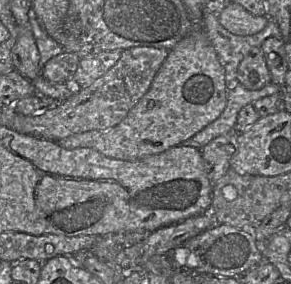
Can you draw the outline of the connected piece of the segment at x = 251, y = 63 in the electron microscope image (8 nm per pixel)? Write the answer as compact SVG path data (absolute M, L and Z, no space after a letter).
M260 47L253 48L240 62L237 80L248 90L259 90L271 83L264 52Z

